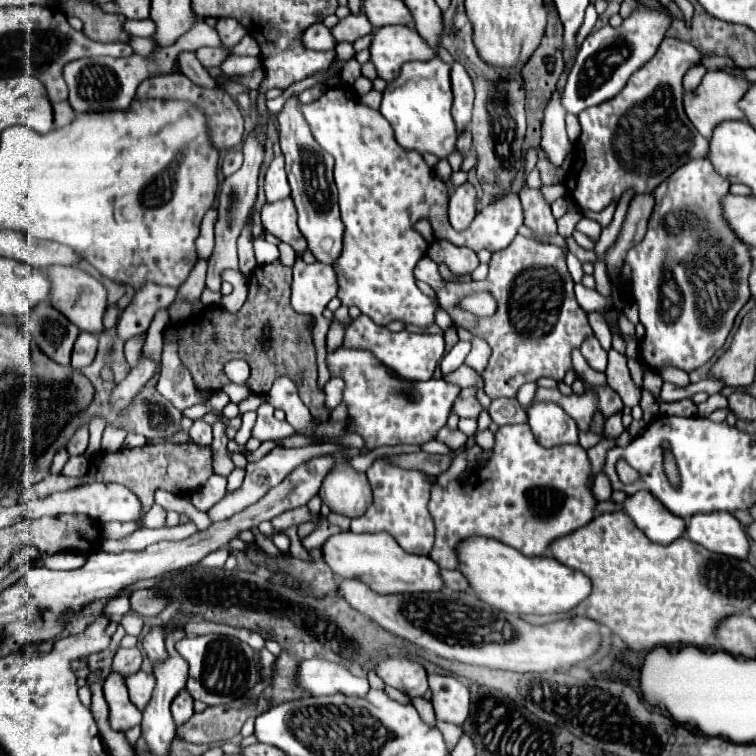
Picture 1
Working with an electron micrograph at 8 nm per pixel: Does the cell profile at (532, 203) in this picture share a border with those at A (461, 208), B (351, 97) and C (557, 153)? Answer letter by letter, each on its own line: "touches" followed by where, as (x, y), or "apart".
A: apart
B: touches (521, 206)
C: apart

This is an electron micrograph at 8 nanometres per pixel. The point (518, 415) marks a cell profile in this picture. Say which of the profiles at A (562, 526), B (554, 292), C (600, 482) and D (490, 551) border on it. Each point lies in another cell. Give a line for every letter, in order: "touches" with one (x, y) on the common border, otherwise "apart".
A: touches (513, 423)
B: touches (503, 397)
C: apart
D: apart

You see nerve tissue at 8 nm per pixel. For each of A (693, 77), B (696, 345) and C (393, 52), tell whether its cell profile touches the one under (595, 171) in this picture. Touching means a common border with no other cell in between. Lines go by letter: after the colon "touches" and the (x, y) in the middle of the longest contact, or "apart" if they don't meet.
A: touches (687, 71)
B: touches (676, 170)
C: apart

